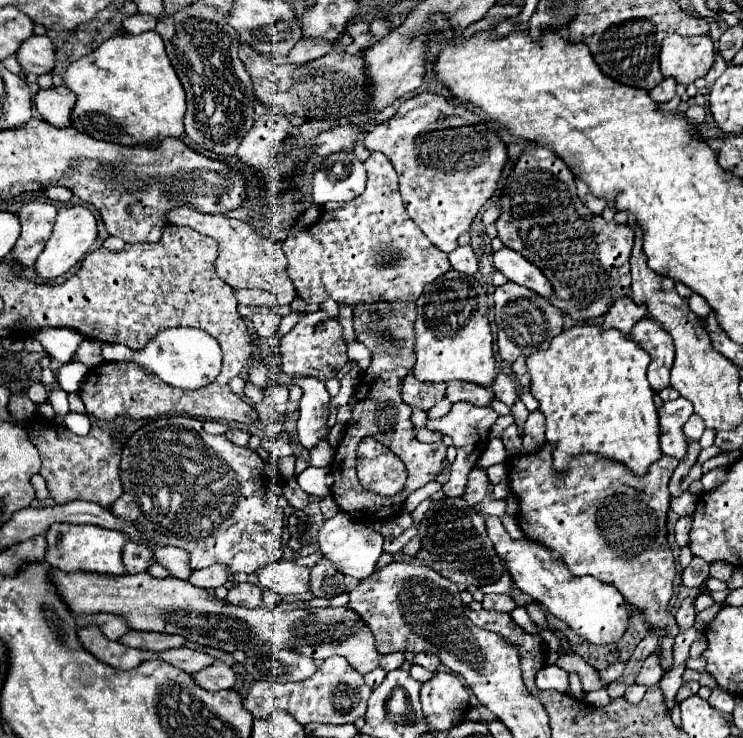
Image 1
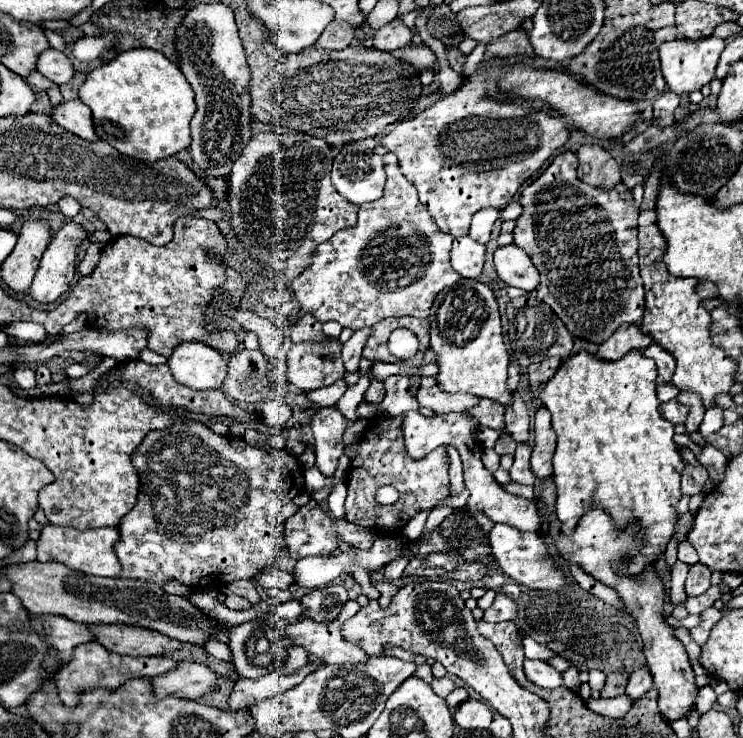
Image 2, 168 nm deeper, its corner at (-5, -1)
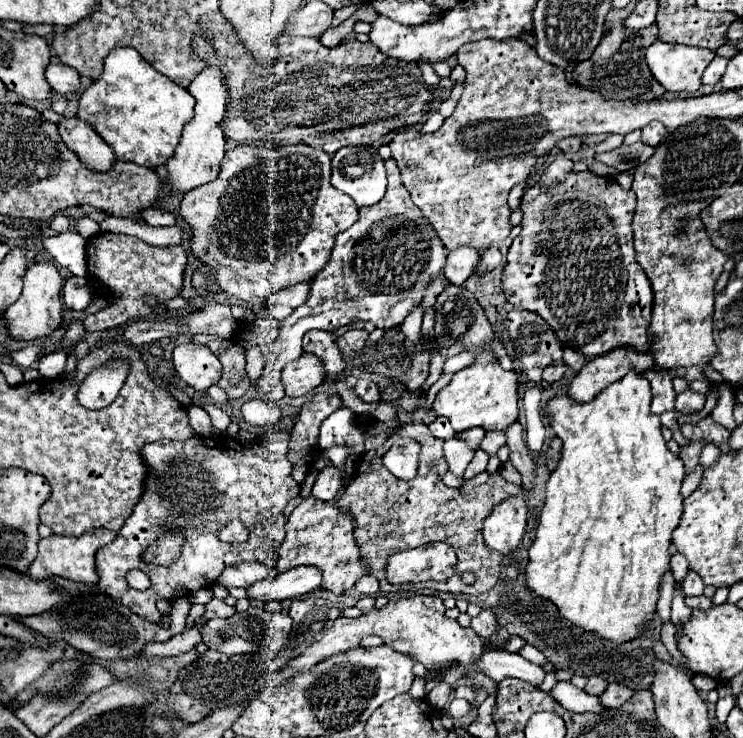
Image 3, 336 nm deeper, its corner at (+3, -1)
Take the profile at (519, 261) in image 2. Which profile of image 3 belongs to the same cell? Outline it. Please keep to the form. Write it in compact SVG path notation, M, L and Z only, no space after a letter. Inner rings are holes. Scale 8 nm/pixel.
M489 246L485 250L479 252L479 264L475 268L477 274L485 274L485 272L491 272L497 268L497 264L501 264L501 252L499 248L495 246Z

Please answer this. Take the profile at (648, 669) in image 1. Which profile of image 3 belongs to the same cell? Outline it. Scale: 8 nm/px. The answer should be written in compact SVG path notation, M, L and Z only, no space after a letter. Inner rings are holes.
M609 684L607 690L599 696L599 700L601 700L601 706L605 706L605 708L619 708L631 696L633 696L631 688L625 688L621 684Z

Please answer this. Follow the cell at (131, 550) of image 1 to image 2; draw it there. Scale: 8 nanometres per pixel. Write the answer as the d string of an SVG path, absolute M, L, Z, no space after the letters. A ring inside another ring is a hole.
M187 420L187 422L179 422L173 424L165 430L153 430L149 432L143 442L139 444L139 448L133 452L133 466L139 474L139 498L137 504L131 508L131 512L127 512L119 524L119 532L121 532L121 540L115 546L117 558L123 566L121 578L141 578L141 580L153 580L155 584L163 586L169 578L177 578L183 584L195 588L195 586L209 586L209 588L217 588L223 586L227 582L233 580L241 580L241 578L253 578L257 576L263 568L271 568L281 552L279 546L279 524L277 518L281 514L281 508L291 502L297 494L301 494L305 490L303 486L303 468L297 462L295 456L291 456L287 450L263 450L263 448L253 448L249 446L243 438L237 436L217 436L211 428L207 428L201 422L195 420Z

